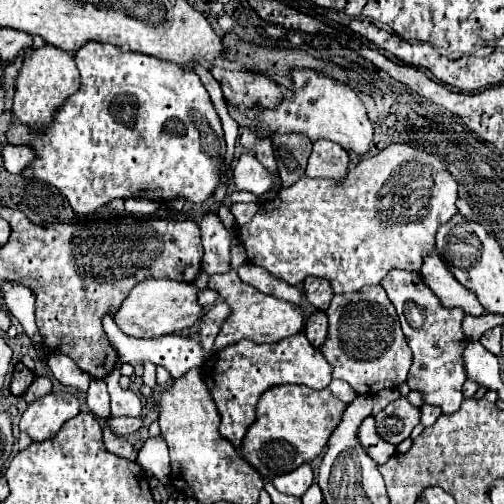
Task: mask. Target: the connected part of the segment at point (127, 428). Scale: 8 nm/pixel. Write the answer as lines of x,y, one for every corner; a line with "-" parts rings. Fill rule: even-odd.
111,418
109,420
109,426
115,434
119,436
127,436
127,434
133,434
141,428
143,420
141,418

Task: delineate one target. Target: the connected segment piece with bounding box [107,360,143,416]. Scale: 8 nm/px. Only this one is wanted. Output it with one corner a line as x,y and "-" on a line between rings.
117,360
115,368
109,372
107,376
107,386
109,386
109,394
111,394
111,416
139,416
141,414
141,400
135,392
131,390
123,390
119,386
119,366
123,362

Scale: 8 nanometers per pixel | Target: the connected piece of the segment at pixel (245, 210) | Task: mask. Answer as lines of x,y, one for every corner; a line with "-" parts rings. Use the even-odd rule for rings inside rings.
251,202
251,204
233,204
233,206
231,206
231,214
235,216
237,224
241,226
241,224
249,222
249,220
255,216
257,208
259,208
259,202

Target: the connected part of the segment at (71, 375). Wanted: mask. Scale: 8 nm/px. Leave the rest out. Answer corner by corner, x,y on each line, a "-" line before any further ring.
51,354
49,362
47,362
51,374
65,386
73,386
79,390
87,390
89,388
89,374
83,372
69,356
65,354

